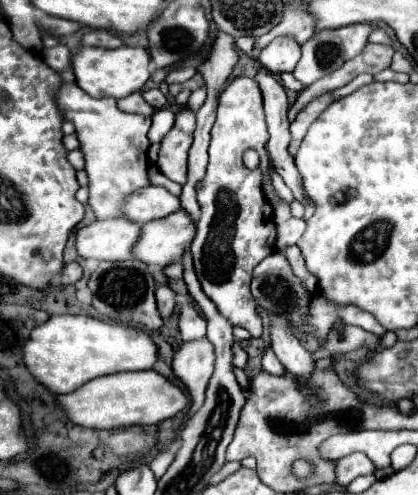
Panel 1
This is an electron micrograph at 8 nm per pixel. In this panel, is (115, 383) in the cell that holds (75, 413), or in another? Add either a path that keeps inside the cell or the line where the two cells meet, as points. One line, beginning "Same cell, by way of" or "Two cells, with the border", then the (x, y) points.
Same cell, by way of (92, 399)

